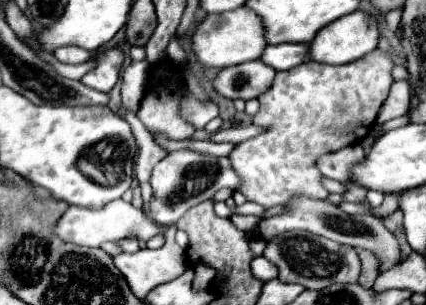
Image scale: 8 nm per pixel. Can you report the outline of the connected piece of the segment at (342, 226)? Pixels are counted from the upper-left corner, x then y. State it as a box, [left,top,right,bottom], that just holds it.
[259,195,399,271]

